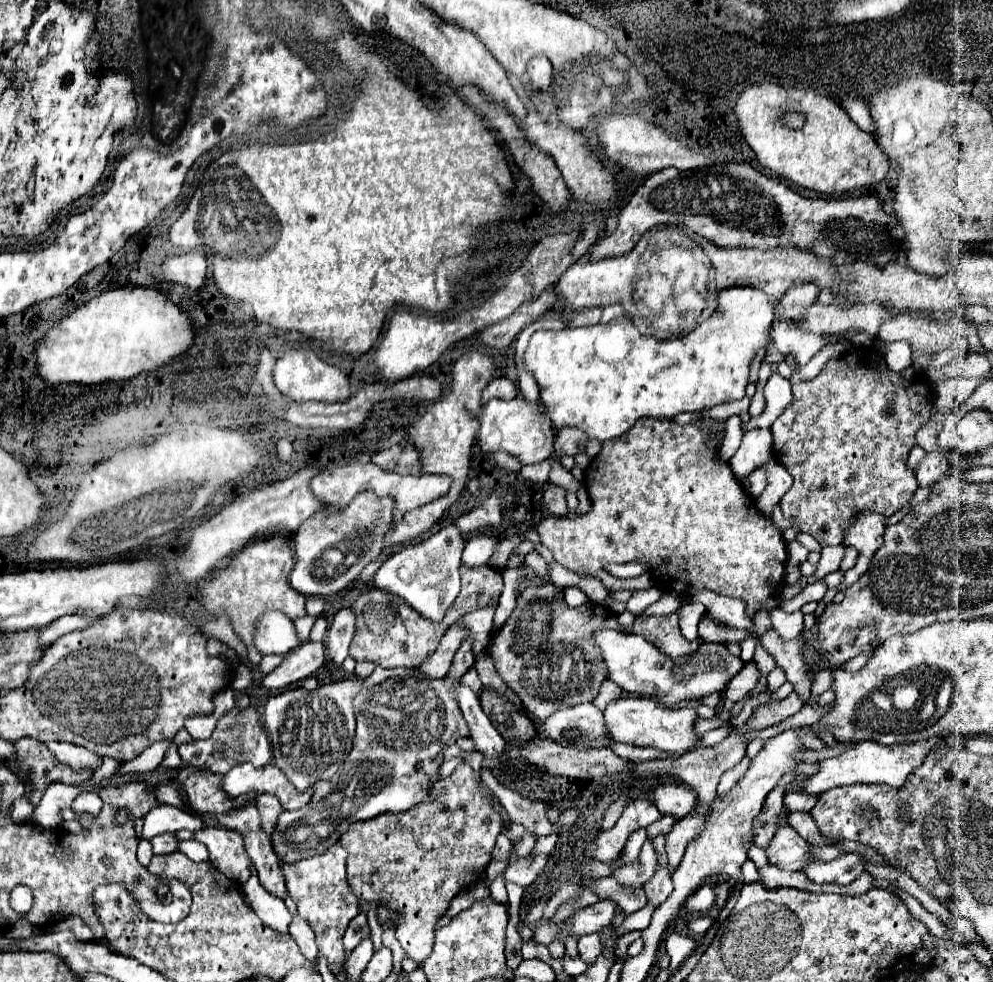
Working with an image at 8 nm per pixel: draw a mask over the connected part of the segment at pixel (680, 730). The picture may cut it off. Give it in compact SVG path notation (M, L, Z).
M643 697L615 699L603 711L603 721L613 741L631 743L639 747L657 747L675 753L685 753L697 745L699 735L693 731L693 719L695 719L693 709L663 709L657 703Z

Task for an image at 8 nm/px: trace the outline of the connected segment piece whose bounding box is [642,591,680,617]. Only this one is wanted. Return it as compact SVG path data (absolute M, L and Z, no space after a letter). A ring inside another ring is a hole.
M675 591L665 592L654 604L647 607L642 616L669 615L677 611L680 607L679 595Z

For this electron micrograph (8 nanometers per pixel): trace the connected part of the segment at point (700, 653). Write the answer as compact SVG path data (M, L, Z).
M593 631L591 641L603 653L603 661L609 671L607 679L617 683L625 691L639 695L657 695L669 703L681 699L703 699L709 693L721 691L743 667L743 661L729 655L721 643L701 643L693 655L687 655L683 659L671 659L661 653L653 643L645 641L639 633Z

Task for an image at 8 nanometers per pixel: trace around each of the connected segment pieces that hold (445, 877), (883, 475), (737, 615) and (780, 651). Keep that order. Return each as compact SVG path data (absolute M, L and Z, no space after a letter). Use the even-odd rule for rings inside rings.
M463 763L459 765L451 777L433 783L429 789L433 795L431 801L423 801L413 807L407 815L403 813L383 813L377 819L353 823L347 833L341 835L343 847L349 851L347 857L347 879L357 893L359 899L371 903L379 901L393 917L395 917L395 931L401 947L405 953L421 965L425 957L431 955L433 949L433 935L437 921L447 913L451 899L467 889L477 877L483 875L487 863L491 861L491 851L495 847L495 839L501 833L505 819L495 809L495 797L491 791L483 791L475 771ZM423 829L425 839L421 841L407 841L405 833L419 833Z
M847 351L845 355L841 355L839 359L832 359L821 369L821 372L817 377L809 381L801 381L801 383L795 383L791 389L793 389L793 401L789 403L789 407L775 419L775 423L771 425L771 433L773 433L773 457L789 471L789 475L793 477L793 485L791 489L783 495L781 499L781 511L787 519L791 519L795 523L795 531L803 531L803 533L809 533L813 535L821 545L839 545L843 541L843 525L857 513L861 511L877 511L877 513L883 513L883 515L893 515L895 511L899 511L905 503L909 503L909 499L913 497L915 489L917 489L917 481L915 481L915 473L911 469L907 469L907 455L909 451L917 445L917 431L929 421L931 417L931 409L933 409L933 401L935 401L935 395L933 395L933 389L931 389L931 383L927 379L927 373L925 371L917 371L915 367L907 367L903 369L903 375L899 373L893 373L887 369L883 357L876 357L876 354L868 354L868 357L864 357L857 351Z
M697 591L697 593L681 599L681 603L687 603L687 601L705 605L707 615L713 621L719 621L721 625L753 631L753 619L745 613L745 603L741 599L723 597L723 595L717 595L713 591Z
M769 629L763 635L759 635L759 643L765 647L769 655L773 655L775 663L785 671L787 681L793 683L794 690L799 693L801 700L806 704L811 696L811 680L807 677L807 665L805 655L801 655L805 639L799 635L791 641L781 641L779 635Z

